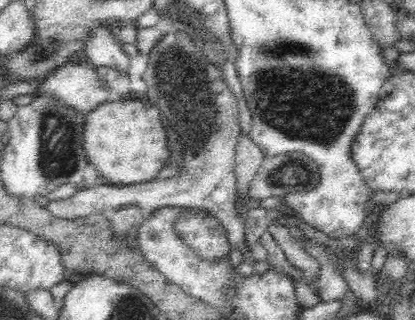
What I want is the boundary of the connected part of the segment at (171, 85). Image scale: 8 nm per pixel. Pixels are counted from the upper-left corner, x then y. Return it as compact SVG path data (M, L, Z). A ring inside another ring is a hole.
M170 29L150 51L143 74L147 84L145 102L157 104L160 114L166 116L162 120L170 120L178 133L182 170L171 178L155 178L138 184L112 185L100 181L94 186L77 188L62 200L46 200L45 210L69 221L74 220L74 216L90 216L92 212L111 214L126 204L138 204L147 213L163 207L196 208L198 205L225 222L230 243L242 253L243 262L250 264L256 275L264 275L270 271L270 263L252 258L245 236L245 219L240 219L236 209L234 155L235 140L240 132L238 101L224 82L222 70L205 62L197 48L187 34Z

